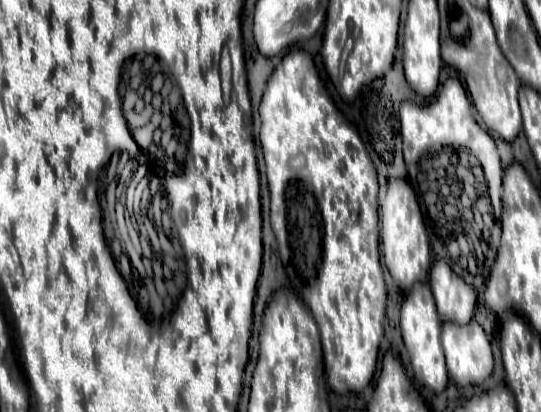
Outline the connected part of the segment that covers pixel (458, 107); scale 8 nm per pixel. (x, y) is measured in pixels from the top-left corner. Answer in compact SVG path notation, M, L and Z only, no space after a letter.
M452 77L444 83L444 87L438 93L438 99L428 105L428 107L418 107L412 101L404 101L400 105L400 133L402 133L402 141L404 141L404 161L406 161L406 169L408 169L408 177L414 181L414 169L422 157L424 151L432 149L432 147L442 147L448 145L452 149L466 149L470 155L474 155L484 171L484 179L488 183L488 191L490 191L490 199L494 209L500 209L500 197L502 197L502 165L500 165L500 157L496 151L496 143L494 139L488 135L488 131L484 131L472 117L472 101L466 93L466 89L462 87L462 83Z

